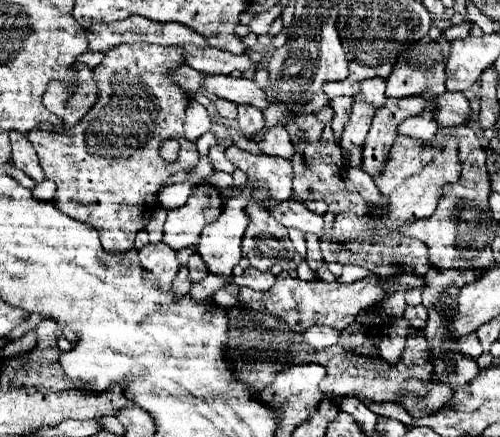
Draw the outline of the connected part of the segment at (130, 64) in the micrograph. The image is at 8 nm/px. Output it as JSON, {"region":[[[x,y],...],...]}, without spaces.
{"region":[[[118,45],[92,69],[98,81],[98,101],[78,125],[28,133],[46,179],[58,187],[54,197],[58,209],[96,227],[102,247],[110,253],[132,249],[136,233],[146,227],[156,211],[162,185],[182,169],[178,163],[164,161],[160,147],[168,139],[184,141],[184,113],[190,97],[172,81],[172,71],[184,63],[184,47]]]}

